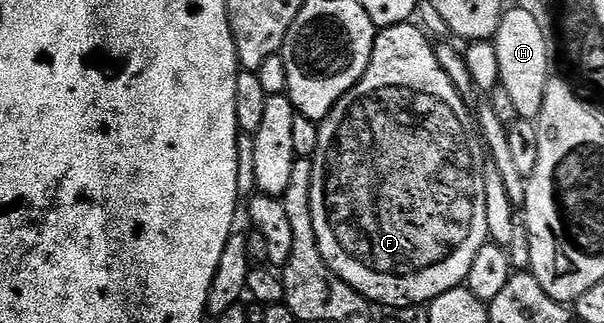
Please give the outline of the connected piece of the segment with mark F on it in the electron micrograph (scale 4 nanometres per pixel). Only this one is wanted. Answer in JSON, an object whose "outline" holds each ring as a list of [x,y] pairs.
{"outline":[[[405,23],[402,25],[392,25],[388,29],[380,29],[376,34],[376,42],[372,48],[370,55],[370,63],[366,67],[366,71],[362,75],[362,79],[358,79],[358,83],[350,90],[346,91],[346,95],[342,95],[342,99],[338,99],[336,108],[331,109],[325,115],[323,121],[319,122],[320,130],[318,131],[318,147],[316,154],[312,159],[312,182],[310,183],[310,211],[314,219],[314,235],[318,239],[318,247],[322,251],[322,259],[326,259],[326,263],[336,272],[344,282],[350,287],[354,287],[354,291],[358,291],[368,301],[380,305],[394,305],[393,307],[401,307],[405,305],[418,305],[432,301],[438,295],[442,295],[451,289],[461,288],[468,280],[468,272],[470,267],[474,267],[474,255],[478,255],[478,251],[482,251],[482,247],[489,240],[488,228],[486,227],[486,183],[484,182],[484,162],[486,160],[486,150],[483,140],[480,136],[479,128],[474,127],[474,121],[468,118],[468,109],[465,98],[460,96],[458,90],[455,89],[454,83],[446,75],[446,71],[442,69],[442,64],[438,63],[436,58],[436,50],[433,43],[424,41],[424,33],[416,26],[416,23]]]}

